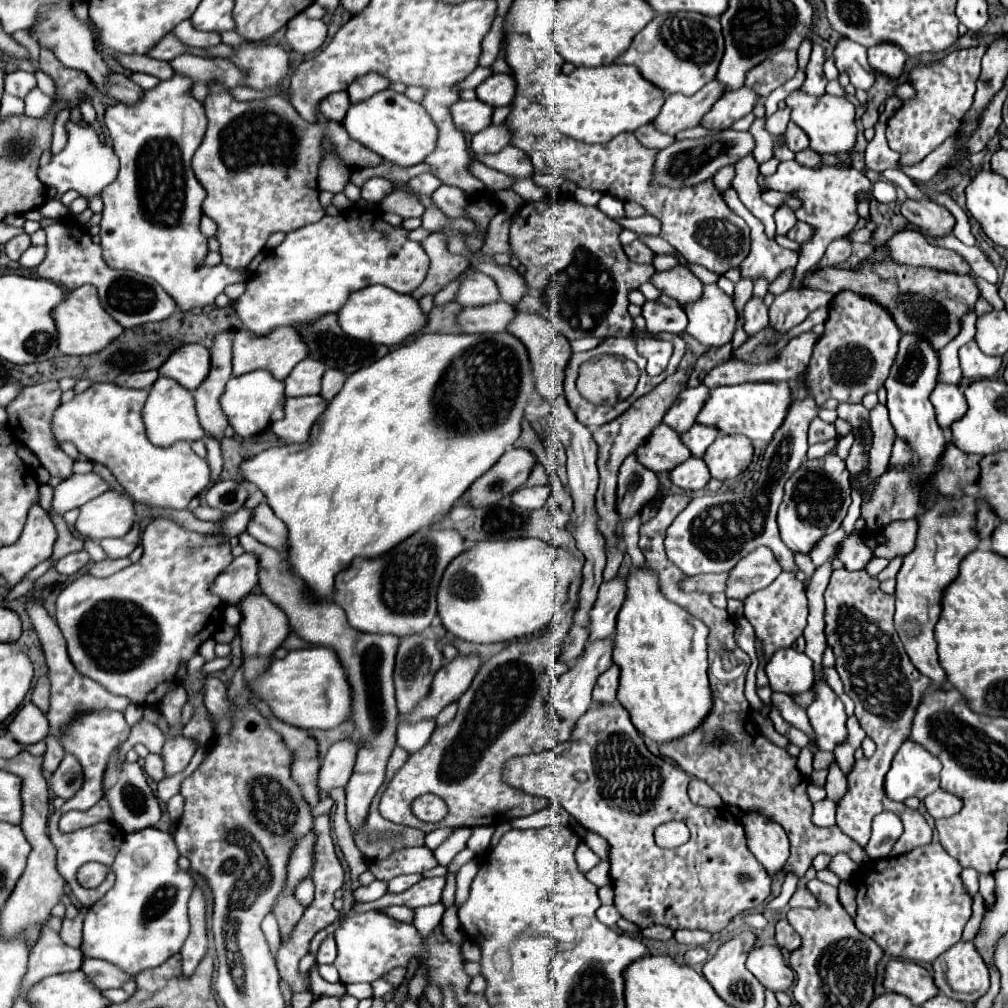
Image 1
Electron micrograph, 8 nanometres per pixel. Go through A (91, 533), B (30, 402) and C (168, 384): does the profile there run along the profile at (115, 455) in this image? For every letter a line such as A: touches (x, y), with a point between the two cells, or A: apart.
A: touches (129, 496)
B: touches (50, 426)
C: touches (146, 433)

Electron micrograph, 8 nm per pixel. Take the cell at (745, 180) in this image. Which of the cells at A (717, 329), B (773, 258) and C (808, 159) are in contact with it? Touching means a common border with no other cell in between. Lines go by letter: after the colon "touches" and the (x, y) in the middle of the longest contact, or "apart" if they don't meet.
A: apart
B: touches (752, 213)
C: apart

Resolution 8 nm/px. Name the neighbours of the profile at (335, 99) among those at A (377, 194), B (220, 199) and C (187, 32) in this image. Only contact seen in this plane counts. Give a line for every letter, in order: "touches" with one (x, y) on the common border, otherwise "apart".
A: apart
B: touches (334, 120)
C: apart

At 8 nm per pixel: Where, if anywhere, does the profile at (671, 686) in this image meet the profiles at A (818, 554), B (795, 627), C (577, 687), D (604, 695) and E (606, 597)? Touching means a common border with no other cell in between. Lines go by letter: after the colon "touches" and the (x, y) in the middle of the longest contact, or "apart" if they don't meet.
A: apart
B: apart
C: touches (613, 648)
D: touches (619, 679)
E: touches (622, 605)

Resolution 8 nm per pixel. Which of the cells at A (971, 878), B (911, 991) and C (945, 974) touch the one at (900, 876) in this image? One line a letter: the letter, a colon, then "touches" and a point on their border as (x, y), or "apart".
A: touches (963, 883)
B: touches (906, 959)
C: touches (945, 951)

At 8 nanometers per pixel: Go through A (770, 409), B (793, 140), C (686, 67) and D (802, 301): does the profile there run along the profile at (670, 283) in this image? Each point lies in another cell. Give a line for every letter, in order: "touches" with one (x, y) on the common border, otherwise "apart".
A: apart
B: apart
C: apart
D: apart

